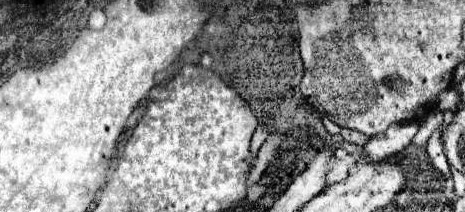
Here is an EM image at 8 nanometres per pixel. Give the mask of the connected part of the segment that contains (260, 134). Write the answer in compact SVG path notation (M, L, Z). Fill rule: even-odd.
M259 125L256 128L252 136L252 140L251 140L251 147L250 147L250 151L251 151L250 161L251 162L254 162L256 160L257 158L256 152L258 155L259 148L265 142L268 135L269 135L269 129L267 125Z

